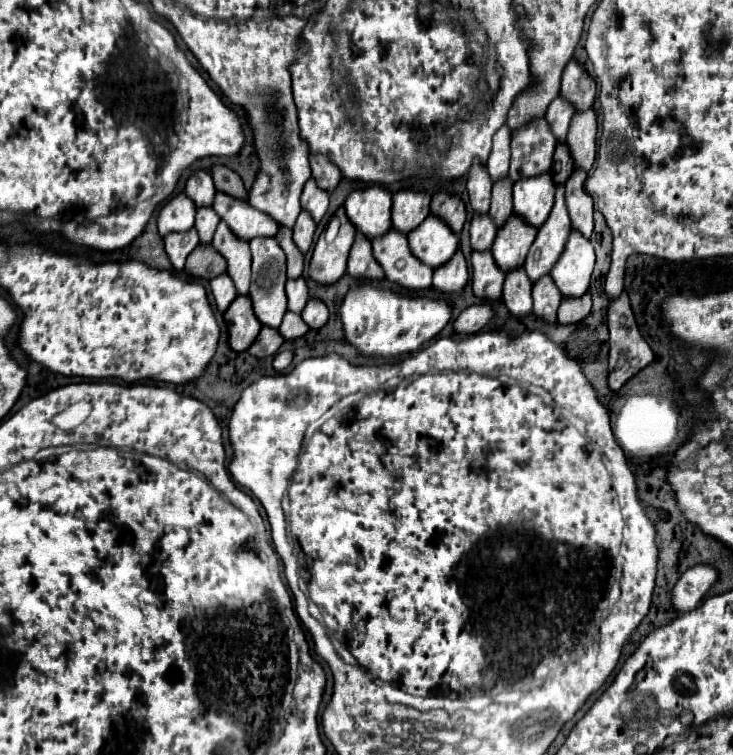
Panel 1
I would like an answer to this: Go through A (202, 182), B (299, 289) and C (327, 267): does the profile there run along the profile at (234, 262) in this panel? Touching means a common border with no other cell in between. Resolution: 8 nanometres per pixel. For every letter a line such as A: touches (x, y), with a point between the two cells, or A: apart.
A: apart
B: apart
C: apart

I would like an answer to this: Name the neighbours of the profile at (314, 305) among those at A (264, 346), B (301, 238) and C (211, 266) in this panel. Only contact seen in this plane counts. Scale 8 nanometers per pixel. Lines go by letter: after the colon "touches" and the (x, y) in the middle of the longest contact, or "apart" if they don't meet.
A: apart
B: apart
C: apart

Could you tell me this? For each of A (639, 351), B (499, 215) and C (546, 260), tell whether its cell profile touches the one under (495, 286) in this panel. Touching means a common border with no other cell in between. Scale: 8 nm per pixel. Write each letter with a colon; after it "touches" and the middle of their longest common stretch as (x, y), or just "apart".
A: apart
B: apart
C: apart

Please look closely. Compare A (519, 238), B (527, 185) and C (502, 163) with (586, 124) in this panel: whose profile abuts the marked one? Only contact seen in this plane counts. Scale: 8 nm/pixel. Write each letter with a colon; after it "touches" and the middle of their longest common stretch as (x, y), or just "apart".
A: apart
B: apart
C: apart

